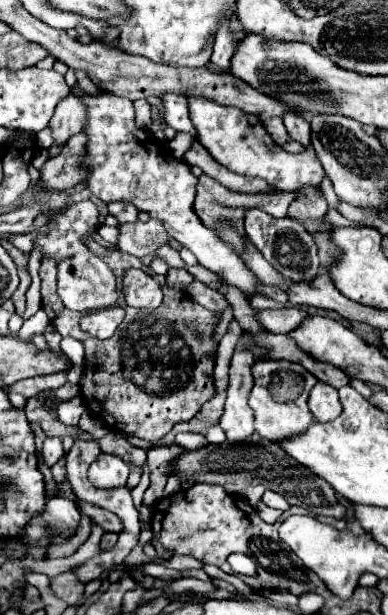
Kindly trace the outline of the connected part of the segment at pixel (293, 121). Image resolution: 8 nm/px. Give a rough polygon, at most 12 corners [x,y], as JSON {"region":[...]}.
{"region":[[303,115],[283,117],[287,133],[309,145],[309,121]]}

